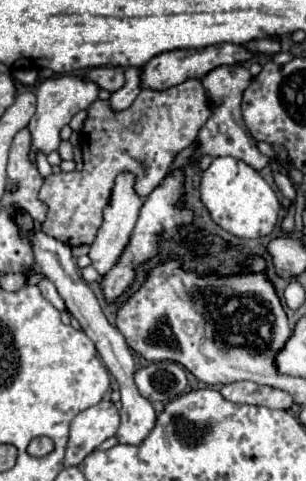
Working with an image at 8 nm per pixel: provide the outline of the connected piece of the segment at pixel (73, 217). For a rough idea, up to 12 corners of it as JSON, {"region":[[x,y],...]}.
{"region":[[197,79],[97,99],[83,171],[49,175],[41,231],[91,245],[117,175],[147,199],[211,107]]}

